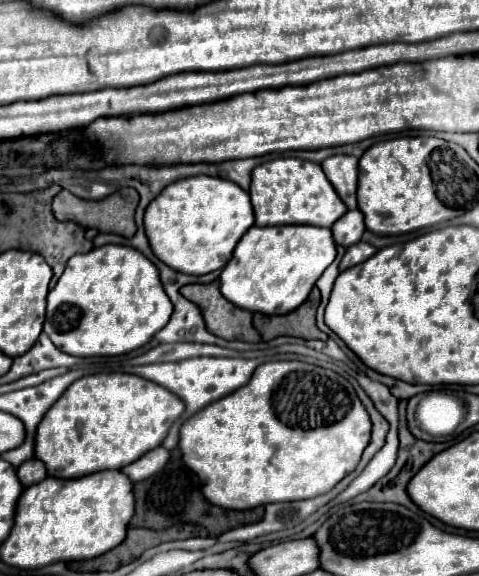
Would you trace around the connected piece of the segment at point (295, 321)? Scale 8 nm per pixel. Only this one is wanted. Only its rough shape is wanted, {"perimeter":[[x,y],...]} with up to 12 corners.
{"perimeter":[[314,291],[288,315],[254,313],[254,327],[268,341],[278,335],[322,339]]}

